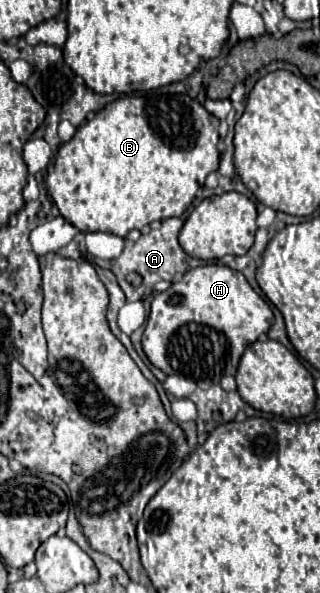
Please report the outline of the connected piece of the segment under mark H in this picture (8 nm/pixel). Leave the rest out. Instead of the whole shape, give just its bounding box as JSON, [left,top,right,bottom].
[142,264,274,390]

